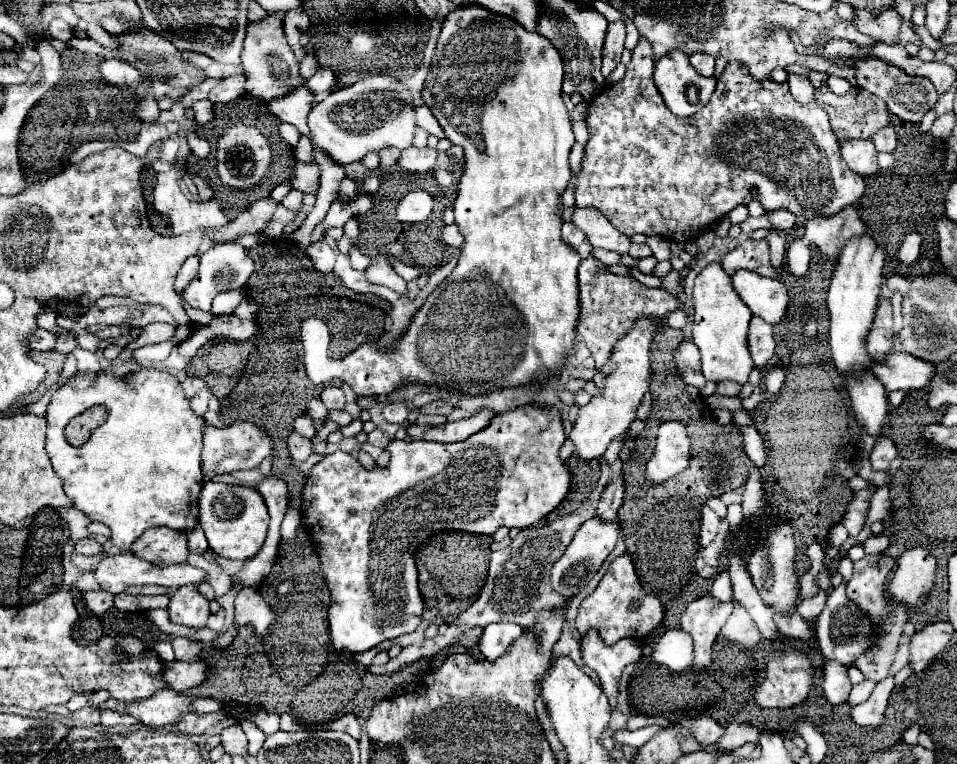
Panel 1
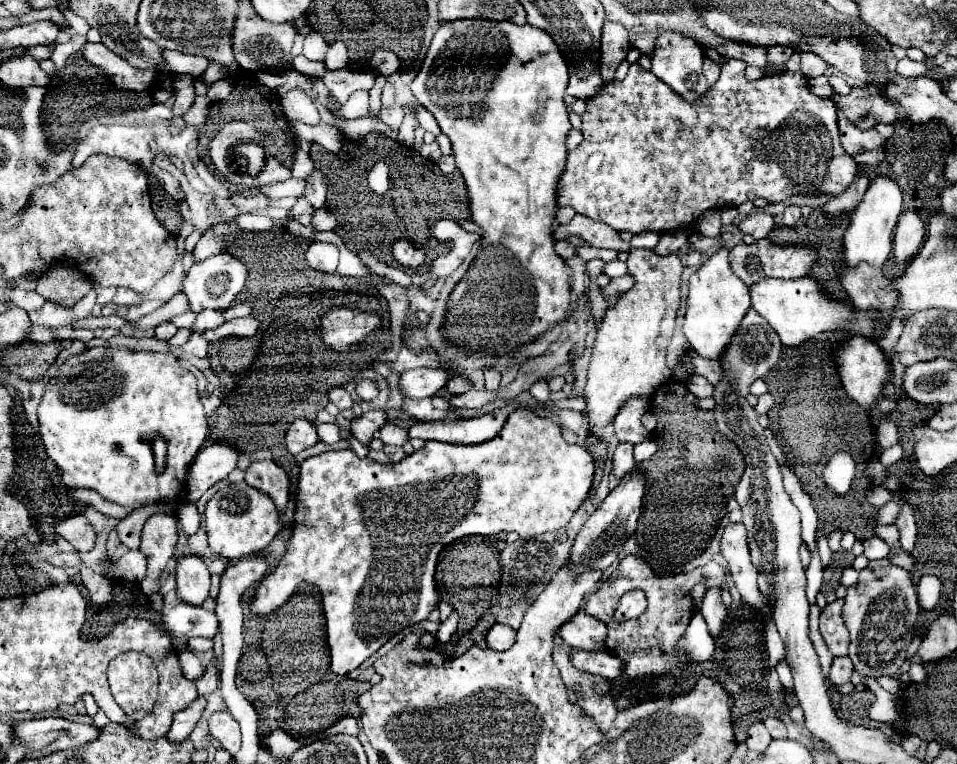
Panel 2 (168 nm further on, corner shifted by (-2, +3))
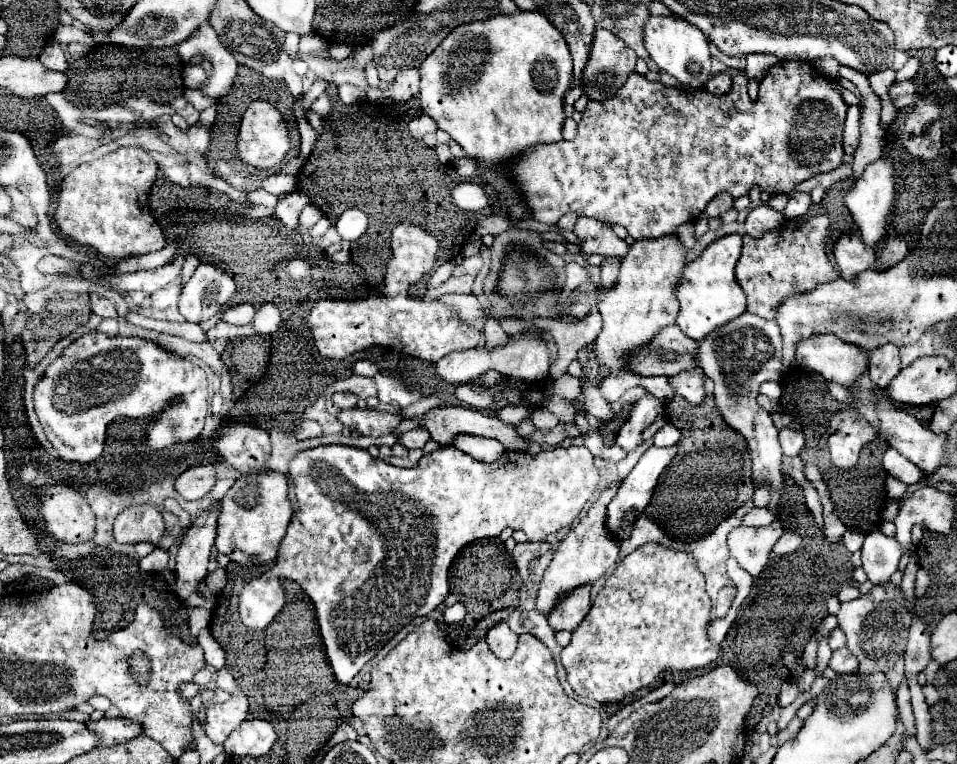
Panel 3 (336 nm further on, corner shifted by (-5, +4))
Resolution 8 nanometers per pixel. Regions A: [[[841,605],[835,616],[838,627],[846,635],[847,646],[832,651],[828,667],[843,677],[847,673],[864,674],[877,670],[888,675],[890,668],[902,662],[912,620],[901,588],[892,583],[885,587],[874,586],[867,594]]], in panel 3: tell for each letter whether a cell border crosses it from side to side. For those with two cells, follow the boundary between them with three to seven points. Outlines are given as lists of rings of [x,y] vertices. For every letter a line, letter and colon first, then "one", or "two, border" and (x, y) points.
A: two, border (846, 647), (857, 658), (858, 671)

